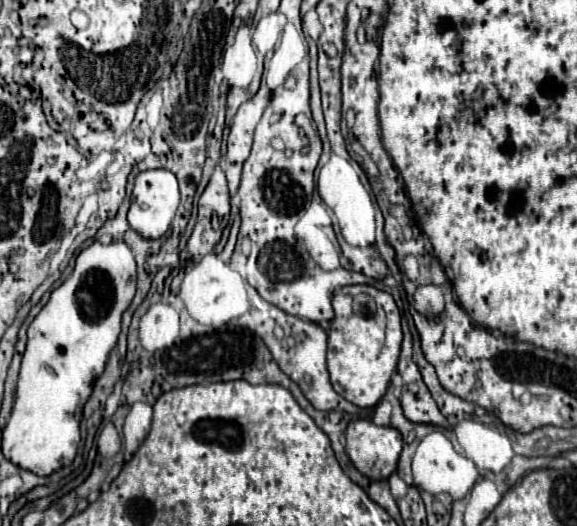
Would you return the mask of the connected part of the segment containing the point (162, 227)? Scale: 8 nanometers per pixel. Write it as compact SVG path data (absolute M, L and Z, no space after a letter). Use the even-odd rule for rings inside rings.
M165 168L145 170L145 172L139 172L135 178L135 186L131 194L131 208L129 208L127 218L129 218L131 228L139 232L143 238L159 238L169 230L171 220L177 212L177 206L179 206L179 186L173 172Z

